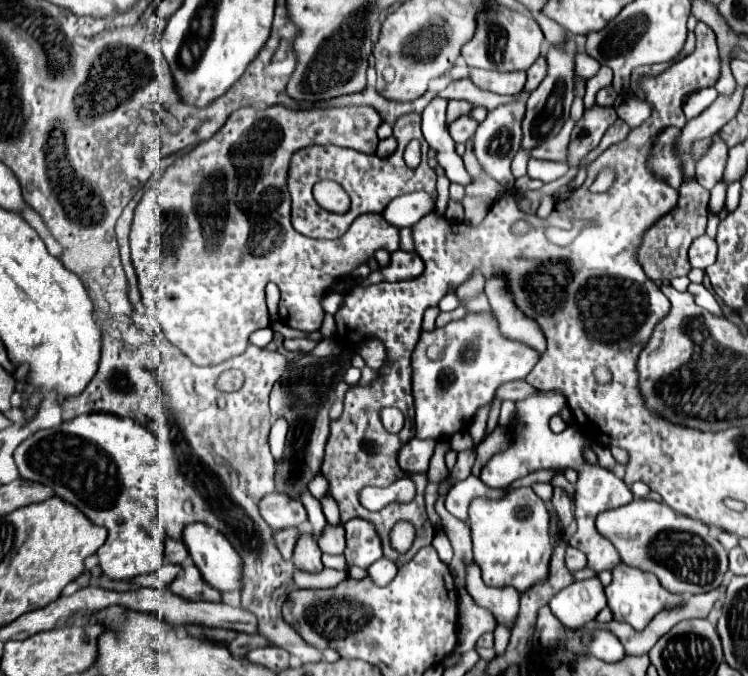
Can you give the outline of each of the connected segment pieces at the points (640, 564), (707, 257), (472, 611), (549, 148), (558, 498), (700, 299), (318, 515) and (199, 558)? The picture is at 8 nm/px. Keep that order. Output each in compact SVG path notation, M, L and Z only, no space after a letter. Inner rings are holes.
M634 499L620 509L600 513L596 527L606 539L614 543L622 563L656 575L662 587L670 593L708 593L722 585L724 573L728 571L728 553L714 537L710 537L708 525L688 515L678 515L666 503Z
M702 235L698 237L692 245L690 245L690 261L694 267L698 269L706 269L708 265L712 265L716 261L716 239L710 235Z
M458 591L458 653L466 653L474 649L474 643L484 633L494 633L496 617L486 609L476 605L476 601L468 595L468 591Z
M566 121L562 131L554 139L548 139L548 141L540 143L536 149L532 149L532 157L550 159L550 161L566 161L568 159L570 131L572 131L572 121Z
M554 487L554 495L552 495L552 505L554 505L554 511L560 519L560 529L566 529L572 519L574 519L574 505L572 505L572 497L560 489L560 487Z
M690 283L688 291L694 295L694 299L696 299L696 305L700 305L700 307L704 307L706 311L714 313L716 317L724 317L720 303L714 299L714 295L712 295L712 293L710 293L710 291L708 291L704 285L696 285L696 283Z
M312 493L308 495L300 495L300 501L302 505L306 507L308 511L308 521L312 523L312 529L314 529L314 537L318 537L326 525L326 519L324 519L324 513L322 513L322 507L318 503L316 497L312 497Z
M200 521L198 523L188 523L182 531L182 543L188 547L188 553L194 559L194 563L200 569L206 583L210 583L212 587L216 587L222 593L242 587L242 581L240 581L242 579L240 555L228 543L228 539L224 539L224 535L220 535L220 531L208 527L206 523L200 523Z

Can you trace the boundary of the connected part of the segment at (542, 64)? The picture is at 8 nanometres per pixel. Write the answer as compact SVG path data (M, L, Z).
M542 55L542 57L528 69L528 81L526 81L526 89L524 89L526 95L540 85L540 81L542 81L544 75L546 75L546 69L548 69L548 65L546 65L546 59L544 59L544 55Z

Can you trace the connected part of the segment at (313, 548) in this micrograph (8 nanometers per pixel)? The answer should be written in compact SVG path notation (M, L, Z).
M302 533L300 539L298 539L298 543L296 543L294 557L292 557L294 567L296 567L298 571L318 573L318 571L324 569L320 557L322 557L322 551L318 549L316 539L314 539L312 535L308 535L308 533Z

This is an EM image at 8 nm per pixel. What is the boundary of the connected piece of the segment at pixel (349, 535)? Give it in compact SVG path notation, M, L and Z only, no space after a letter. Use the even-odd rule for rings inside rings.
M352 519L344 525L344 529L346 529L344 557L350 565L368 569L374 561L382 557L380 537L376 537L376 529L368 521Z

